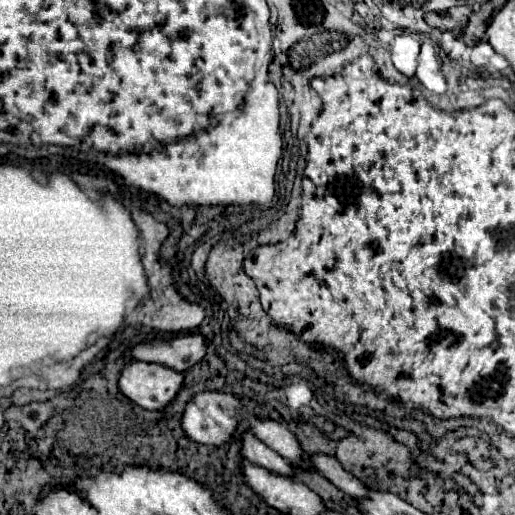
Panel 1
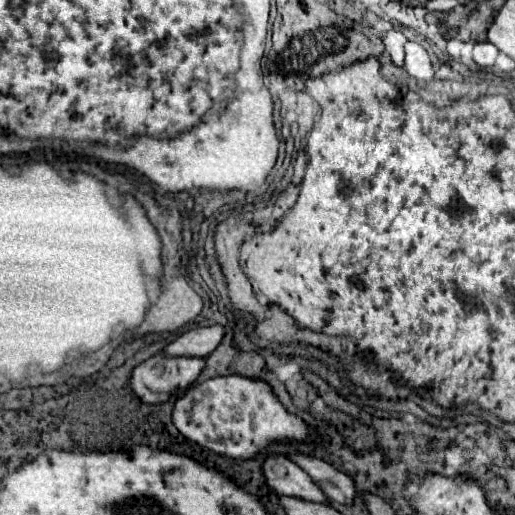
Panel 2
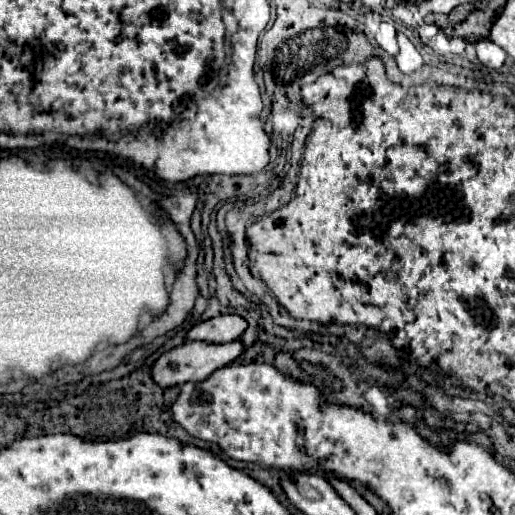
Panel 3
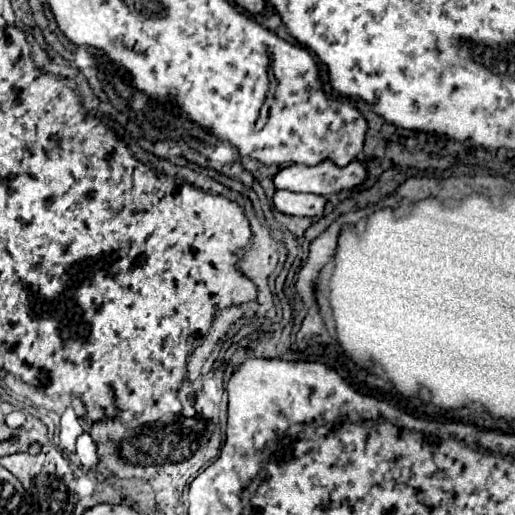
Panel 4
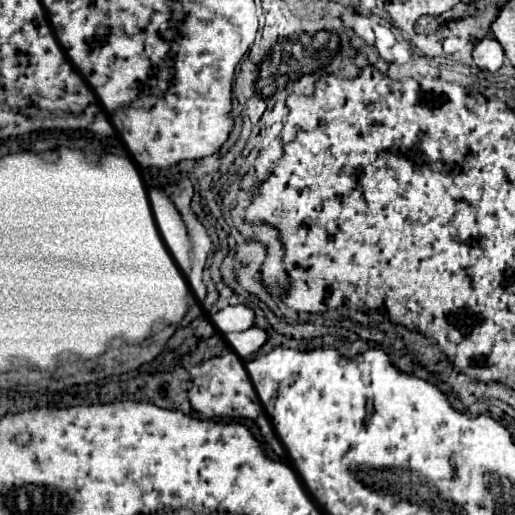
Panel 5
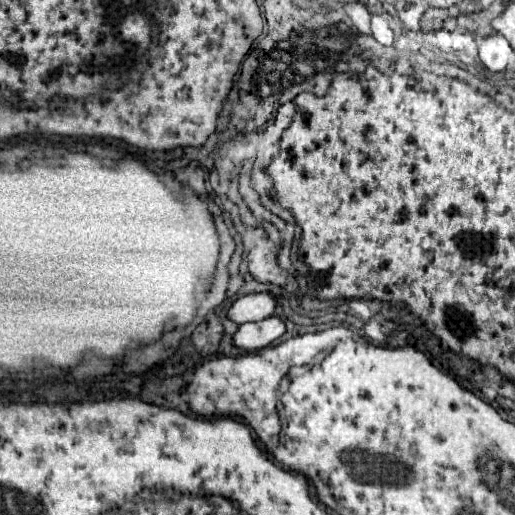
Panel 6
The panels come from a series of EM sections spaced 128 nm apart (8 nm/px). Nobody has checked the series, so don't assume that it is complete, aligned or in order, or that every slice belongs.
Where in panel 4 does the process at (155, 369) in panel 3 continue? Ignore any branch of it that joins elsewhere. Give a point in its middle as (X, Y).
(326, 177)

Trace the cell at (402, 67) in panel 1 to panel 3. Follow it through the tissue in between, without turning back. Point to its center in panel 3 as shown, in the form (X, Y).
(387, 37)

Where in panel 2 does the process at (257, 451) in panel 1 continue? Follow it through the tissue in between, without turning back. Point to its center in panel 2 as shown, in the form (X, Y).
(286, 478)

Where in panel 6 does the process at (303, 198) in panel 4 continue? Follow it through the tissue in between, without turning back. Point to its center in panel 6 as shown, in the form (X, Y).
(249, 309)

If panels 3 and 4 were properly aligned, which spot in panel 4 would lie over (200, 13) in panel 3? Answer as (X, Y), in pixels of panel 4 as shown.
(256, 509)

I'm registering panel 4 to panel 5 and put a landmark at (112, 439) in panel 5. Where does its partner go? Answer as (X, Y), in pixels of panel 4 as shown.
(449, 113)

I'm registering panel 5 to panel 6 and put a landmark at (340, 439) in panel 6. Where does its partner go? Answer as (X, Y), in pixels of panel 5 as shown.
(327, 447)

